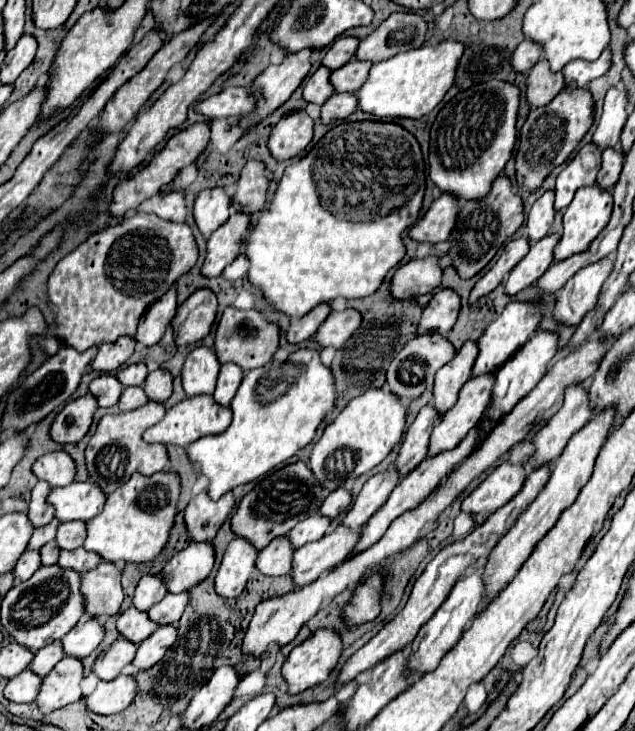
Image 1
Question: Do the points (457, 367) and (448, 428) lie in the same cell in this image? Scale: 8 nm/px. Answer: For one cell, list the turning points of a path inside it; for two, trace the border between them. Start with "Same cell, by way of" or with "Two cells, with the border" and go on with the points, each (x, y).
Two cells, with the border (442, 416), (449, 409), (451, 409), (451, 407), (455, 405), (455, 403), (459, 400), (460, 390), (472, 376)

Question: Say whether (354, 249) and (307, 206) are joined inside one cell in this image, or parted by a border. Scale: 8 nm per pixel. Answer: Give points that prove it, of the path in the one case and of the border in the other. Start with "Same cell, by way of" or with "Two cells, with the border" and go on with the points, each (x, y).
Same cell, by way of (319, 230)

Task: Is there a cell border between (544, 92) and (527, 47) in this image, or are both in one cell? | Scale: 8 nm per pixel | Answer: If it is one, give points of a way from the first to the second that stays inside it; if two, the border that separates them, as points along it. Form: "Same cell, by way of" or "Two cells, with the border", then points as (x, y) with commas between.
Two cells, with the border (527, 74), (528, 70), (531, 70), (542, 58), (544, 58)

